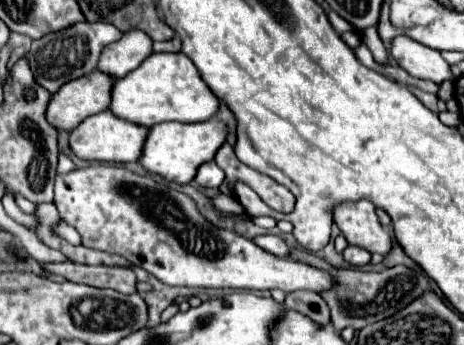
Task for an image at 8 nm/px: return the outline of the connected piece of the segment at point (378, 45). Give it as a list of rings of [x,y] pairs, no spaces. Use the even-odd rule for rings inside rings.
[[[372,26],[372,28],[360,30],[358,34],[360,34],[362,42],[364,42],[364,44],[370,48],[370,52],[374,54],[376,62],[380,62],[380,64],[386,64],[386,46],[384,46],[384,44],[382,44],[382,40],[378,38],[378,32],[376,32],[376,28]]]

